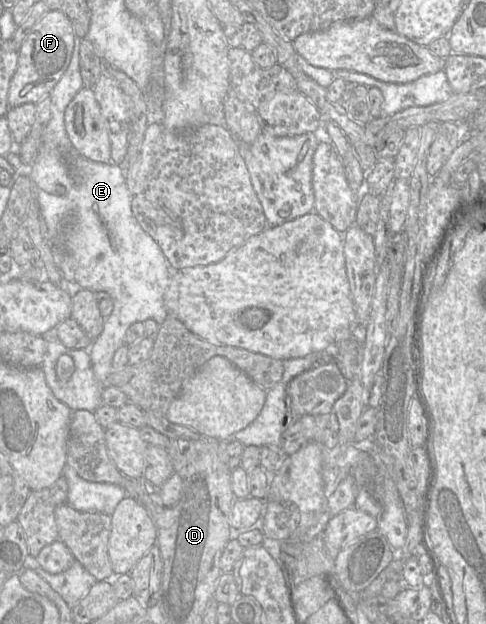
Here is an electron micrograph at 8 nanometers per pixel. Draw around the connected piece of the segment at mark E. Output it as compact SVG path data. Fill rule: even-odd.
M75 37L69 66L50 92L52 115L41 136L41 151L30 168L29 177L35 183L34 199L39 204L51 243L54 248L65 250L74 260L75 289L104 291L113 301L112 313L105 319L102 333L89 350L70 349L53 333L45 336L47 353L40 367L53 395L73 412L94 412L102 405L101 391L113 371L114 353L125 344L130 325L147 319L153 319L159 325L165 321L168 312L164 294L173 271L157 242L143 230L133 215L123 169L113 162L100 163L84 157L68 137L65 111L83 88L81 40ZM52 191L56 193L52 194ZM61 355L69 355L75 364L73 375L65 383L60 382L56 374L57 360Z

